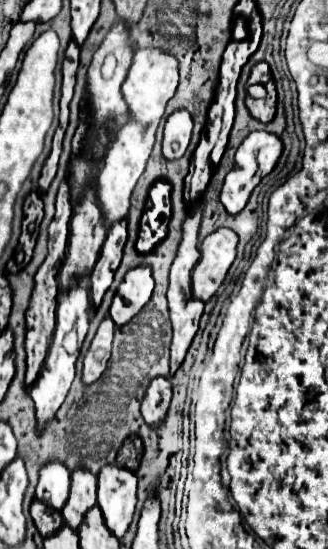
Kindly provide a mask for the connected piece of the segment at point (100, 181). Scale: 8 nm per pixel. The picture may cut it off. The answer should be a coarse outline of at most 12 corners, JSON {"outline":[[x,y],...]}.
{"outline":[[141,48],[123,82],[131,122],[95,180],[105,228],[127,218],[177,58]]}

